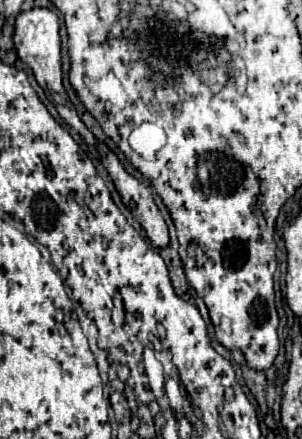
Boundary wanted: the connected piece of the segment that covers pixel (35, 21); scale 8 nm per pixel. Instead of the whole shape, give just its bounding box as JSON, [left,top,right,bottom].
[15,7,69,99]

